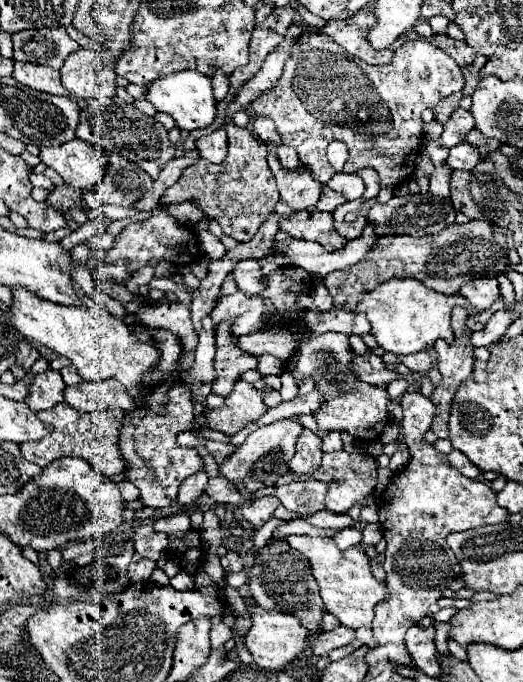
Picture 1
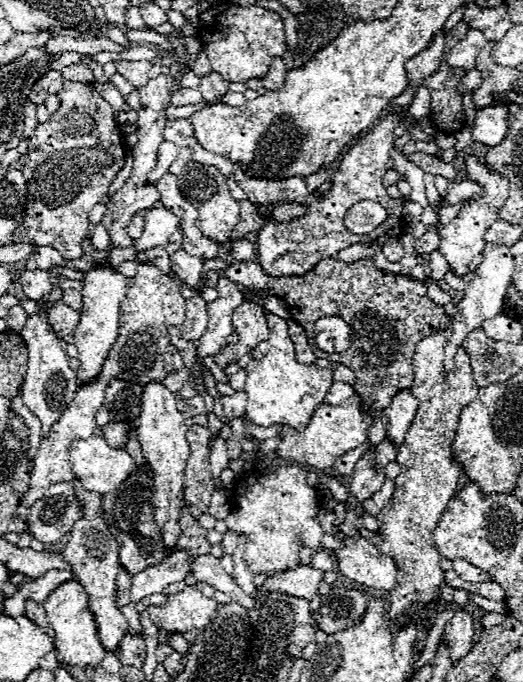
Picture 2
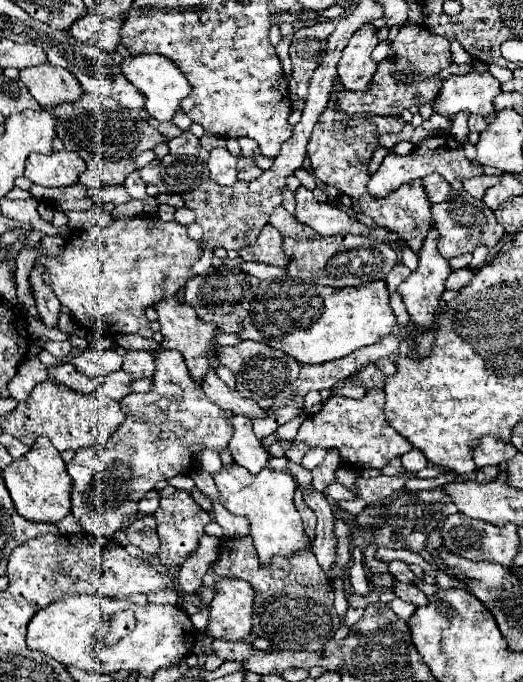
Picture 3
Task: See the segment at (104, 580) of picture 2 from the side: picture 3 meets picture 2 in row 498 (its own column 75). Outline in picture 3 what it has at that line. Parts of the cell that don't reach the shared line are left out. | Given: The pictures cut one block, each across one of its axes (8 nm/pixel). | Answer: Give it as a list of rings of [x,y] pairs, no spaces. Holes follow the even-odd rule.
[[[50,62],[20,70],[20,78],[32,98],[44,108],[54,108],[62,102],[76,102],[82,96],[78,80],[74,80],[74,76],[64,68],[52,66]]]

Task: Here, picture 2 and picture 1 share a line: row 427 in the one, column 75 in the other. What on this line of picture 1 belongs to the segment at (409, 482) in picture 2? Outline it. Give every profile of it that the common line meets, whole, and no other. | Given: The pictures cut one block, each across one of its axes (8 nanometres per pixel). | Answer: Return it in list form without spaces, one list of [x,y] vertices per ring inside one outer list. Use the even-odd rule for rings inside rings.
[[[58,404],[54,408],[48,410],[40,410],[38,418],[42,422],[50,422],[52,424],[52,434],[46,436],[44,440],[38,442],[24,442],[20,444],[22,456],[42,468],[46,468],[50,462],[64,458],[64,456],[76,456],[76,458],[84,458],[98,474],[112,478],[120,472],[124,472],[124,460],[120,456],[120,448],[118,448],[118,436],[120,436],[120,428],[124,422],[124,414],[118,410],[102,410],[102,412],[90,412],[90,414],[82,414],[74,408],[70,408],[68,404]]]

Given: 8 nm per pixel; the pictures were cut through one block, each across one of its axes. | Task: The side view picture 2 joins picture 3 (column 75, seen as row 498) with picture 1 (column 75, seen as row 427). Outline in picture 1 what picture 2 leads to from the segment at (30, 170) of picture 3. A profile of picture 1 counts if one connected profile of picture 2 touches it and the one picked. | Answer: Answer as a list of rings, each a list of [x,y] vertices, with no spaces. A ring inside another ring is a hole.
[[[78,138],[62,146],[42,148],[40,160],[46,166],[54,168],[66,184],[86,190],[92,190],[108,168],[108,158],[88,142],[82,142]]]

